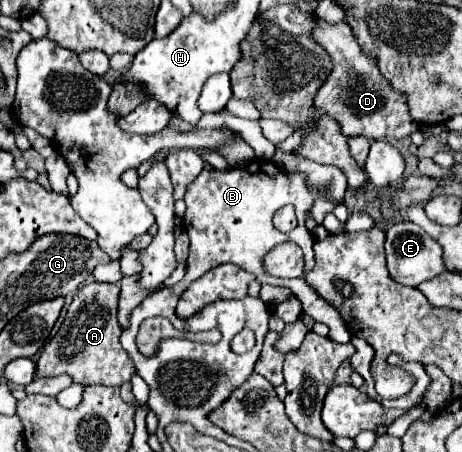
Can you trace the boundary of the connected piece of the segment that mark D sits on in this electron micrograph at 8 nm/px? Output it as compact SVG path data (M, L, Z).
M314 17L314 29L310 37L318 45L322 45L322 49L326 49L332 61L330 77L322 83L322 87L314 95L312 107L318 111L318 115L332 117L340 125L342 135L346 137L362 135L368 139L400 139L418 131L418 125L412 121L408 113L404 93L392 89L390 81L382 77L374 57L362 53L346 21L326 23L324 19Z

